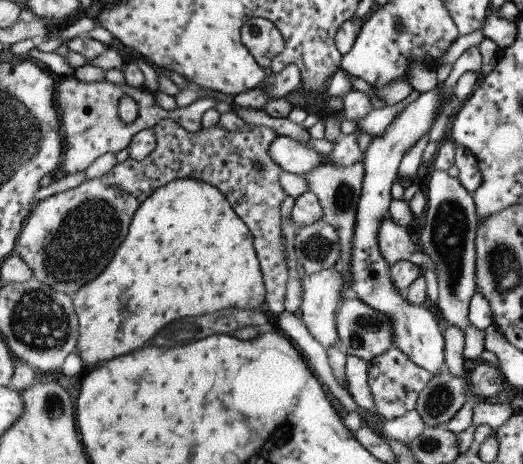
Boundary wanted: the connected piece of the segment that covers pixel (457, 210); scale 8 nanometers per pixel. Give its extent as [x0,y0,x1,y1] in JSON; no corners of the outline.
[418,169,486,359]

